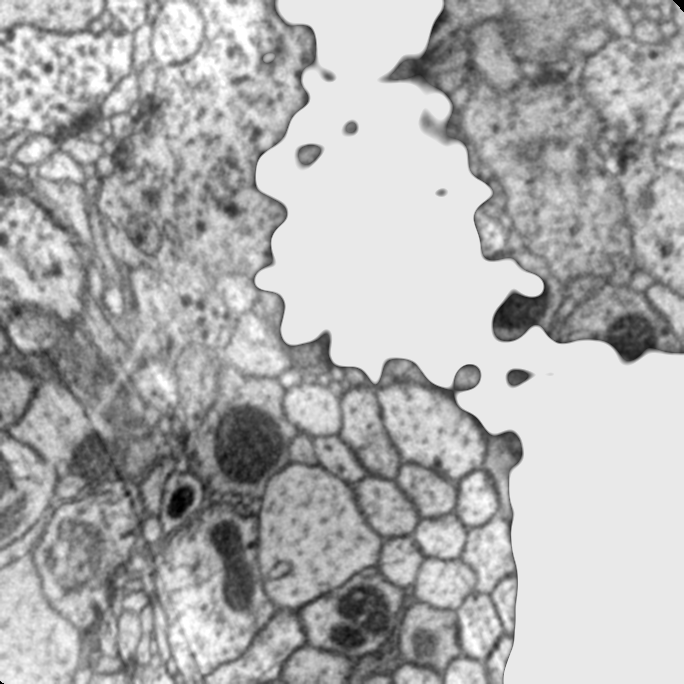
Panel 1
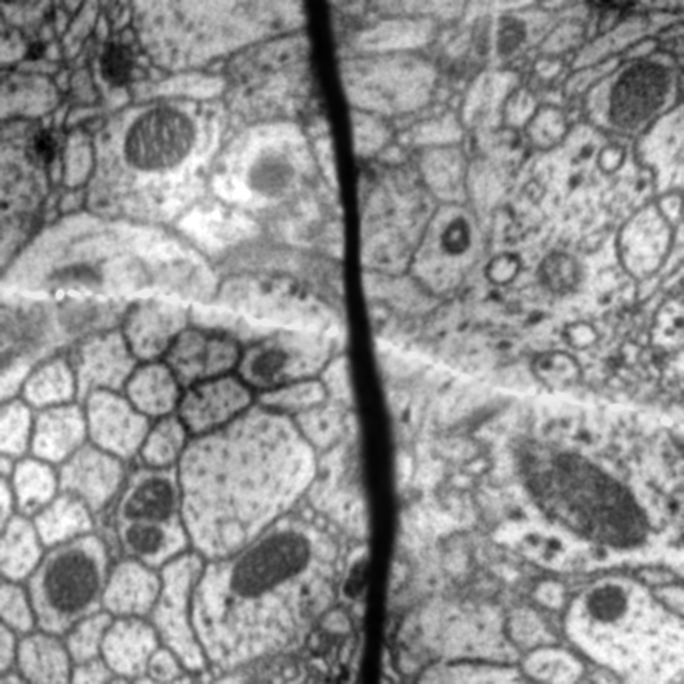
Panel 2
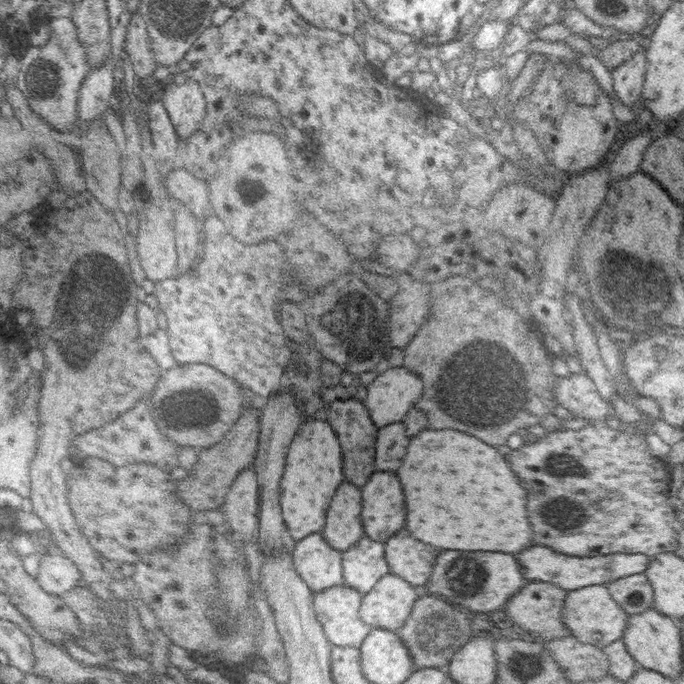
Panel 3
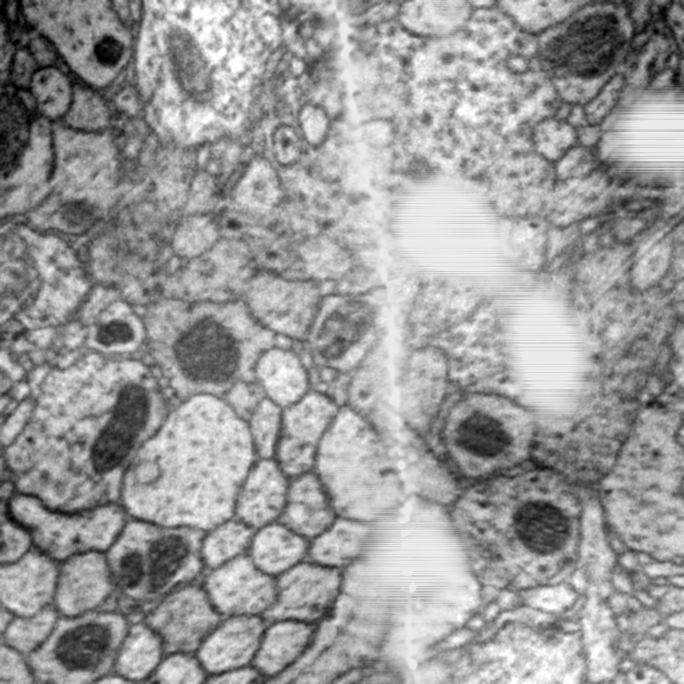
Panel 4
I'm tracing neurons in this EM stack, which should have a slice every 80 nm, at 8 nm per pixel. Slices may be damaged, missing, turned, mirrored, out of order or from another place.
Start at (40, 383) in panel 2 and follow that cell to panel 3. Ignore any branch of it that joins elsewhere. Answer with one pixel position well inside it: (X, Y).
(345, 668)

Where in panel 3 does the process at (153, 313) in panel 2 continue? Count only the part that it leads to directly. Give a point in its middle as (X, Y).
(322, 569)

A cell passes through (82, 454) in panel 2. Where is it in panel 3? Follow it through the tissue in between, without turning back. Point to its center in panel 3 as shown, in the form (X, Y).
(435, 633)

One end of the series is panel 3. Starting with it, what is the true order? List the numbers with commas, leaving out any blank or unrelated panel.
3, 1, 4, 2

